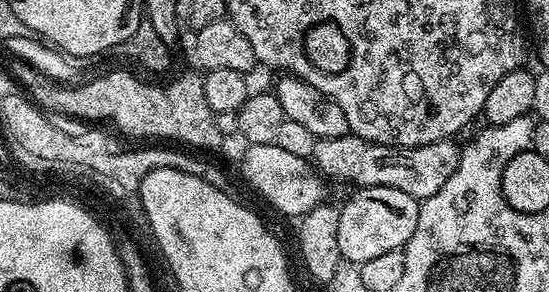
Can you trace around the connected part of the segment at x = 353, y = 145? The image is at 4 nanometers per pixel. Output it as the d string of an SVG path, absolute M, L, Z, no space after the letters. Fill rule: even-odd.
M349 131L342 137L319 137L312 143L311 166L318 169L330 181L343 181L358 189L372 187L396 187L404 195L412 195L417 201L427 201L444 185L448 175L458 166L459 146L447 139L428 143L411 149L400 149L392 145L377 145Z

